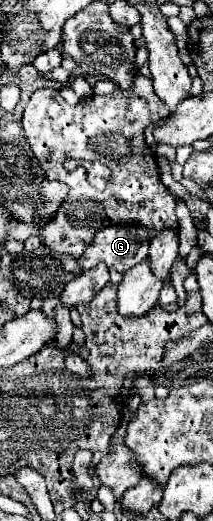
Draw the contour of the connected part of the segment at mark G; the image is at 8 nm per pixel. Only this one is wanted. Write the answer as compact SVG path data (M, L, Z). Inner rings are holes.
M107 226L107 228L99 230L99 234L95 234L91 246L87 246L85 254L79 258L79 264L83 270L91 270L99 262L105 262L107 268L113 268L117 272L125 272L131 266L135 266L147 258L149 242L151 242L149 232L145 232L139 226Z

